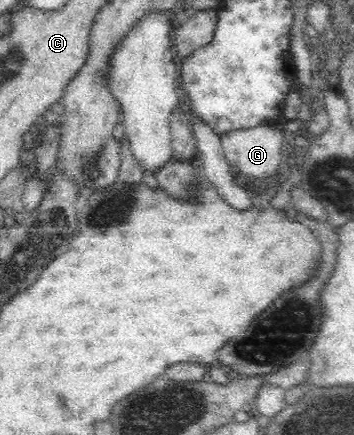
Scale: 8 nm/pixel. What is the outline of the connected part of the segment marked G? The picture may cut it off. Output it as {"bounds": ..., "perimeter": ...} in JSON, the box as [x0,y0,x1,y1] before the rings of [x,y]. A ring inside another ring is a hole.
{"bounds":[222,126,289,180],"perimeter":[[[267,126],[253,127],[247,130],[231,130],[222,140],[224,157],[237,172],[255,180],[273,179],[279,177],[279,163],[282,151],[289,144],[289,138],[278,128]]]}

